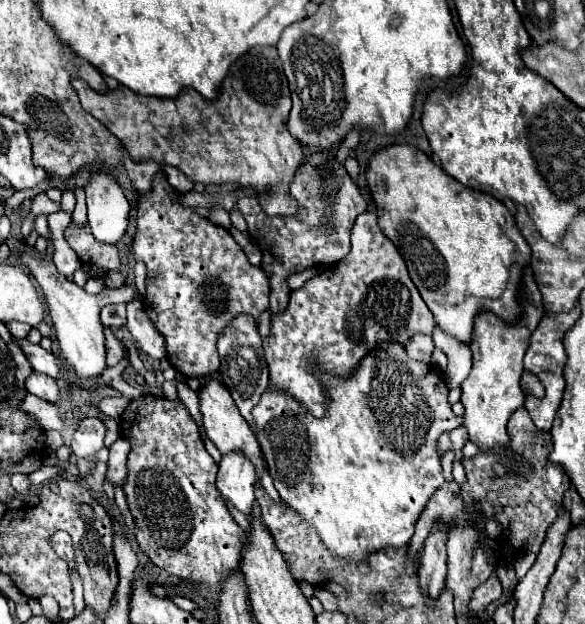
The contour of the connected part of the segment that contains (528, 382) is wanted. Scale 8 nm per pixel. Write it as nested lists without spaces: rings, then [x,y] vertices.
[[[524,371],[521,377],[520,385],[523,389],[523,392],[532,394],[538,398],[542,398],[545,395],[545,388],[538,380],[538,378],[529,373]]]

